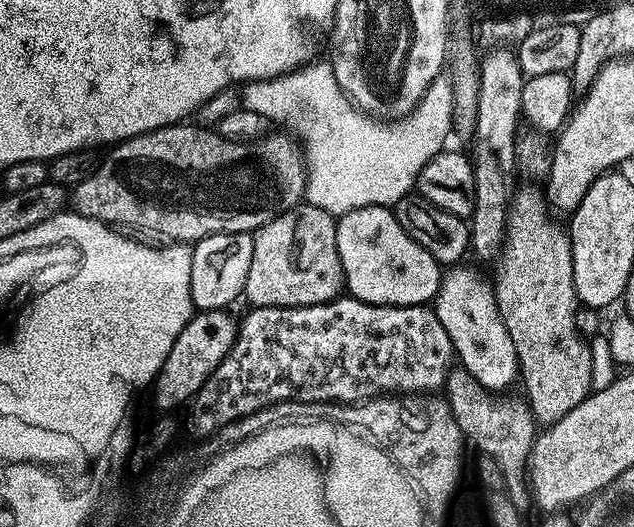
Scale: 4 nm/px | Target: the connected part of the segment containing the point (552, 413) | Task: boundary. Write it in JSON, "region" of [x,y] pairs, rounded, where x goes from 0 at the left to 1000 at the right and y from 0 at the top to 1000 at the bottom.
{"region":[[[822,397],[801,406],[801,442],[793,471],[790,529],[781,537],[787,598],[812,651],[819,687],[819,712],[834,742],[831,767],[855,808],[868,810],[888,795],[904,772],[921,761],[935,729],[935,670],[916,649],[910,609],[904,592],[913,586],[907,537],[904,535],[904,478],[896,440],[877,435],[863,414],[841,397]]]}

